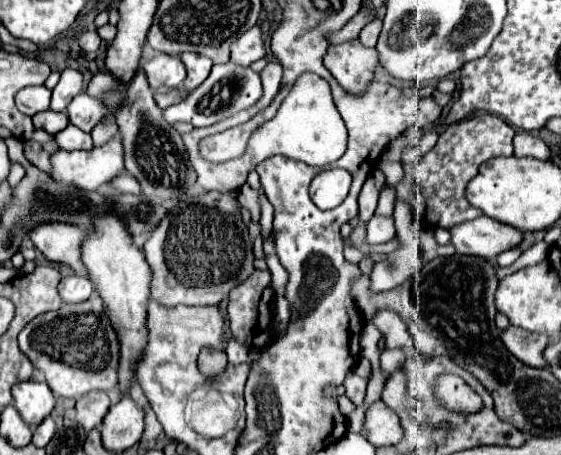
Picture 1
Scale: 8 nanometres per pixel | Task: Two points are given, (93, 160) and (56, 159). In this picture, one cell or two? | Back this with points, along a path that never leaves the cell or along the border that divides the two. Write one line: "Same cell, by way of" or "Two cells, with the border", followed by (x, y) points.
Same cell, by way of (66, 170)

